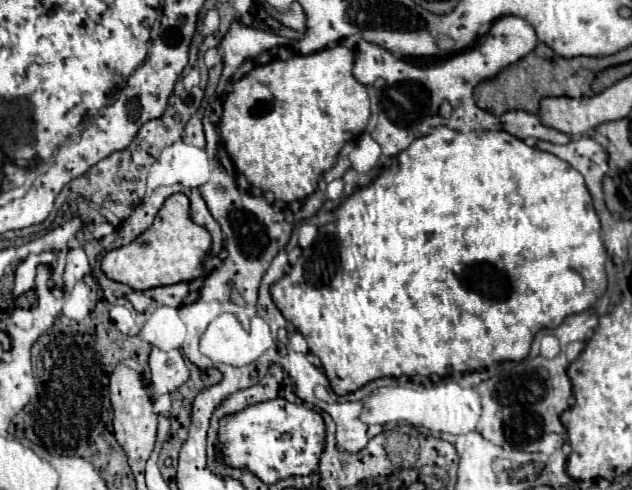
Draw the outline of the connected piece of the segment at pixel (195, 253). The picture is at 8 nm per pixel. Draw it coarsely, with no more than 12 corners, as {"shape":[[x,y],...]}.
{"shape":[[171,195],[153,225],[105,253],[103,273],[135,291],[205,273],[211,235],[189,197]]}

